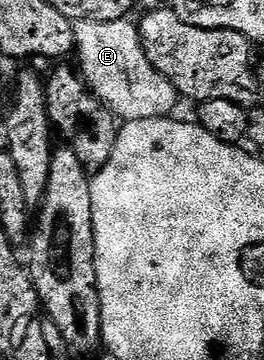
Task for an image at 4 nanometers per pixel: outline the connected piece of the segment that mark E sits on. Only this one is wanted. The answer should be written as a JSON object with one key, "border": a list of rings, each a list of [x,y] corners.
{"border":[[[125,18],[123,20],[111,20],[110,22],[98,22],[97,20],[86,20],[75,25],[76,29],[76,50],[75,55],[80,56],[80,64],[78,63],[79,71],[82,73],[85,84],[92,89],[93,94],[95,94],[103,104],[112,111],[113,116],[119,118],[121,121],[127,122],[129,120],[163,120],[165,118],[171,117],[172,112],[176,108],[176,100],[178,101],[178,93],[176,87],[168,81],[168,79],[162,75],[161,72],[155,68],[150,62],[150,58],[146,56],[146,50],[142,46],[140,41],[140,30],[135,23],[131,24],[131,19]]]}

